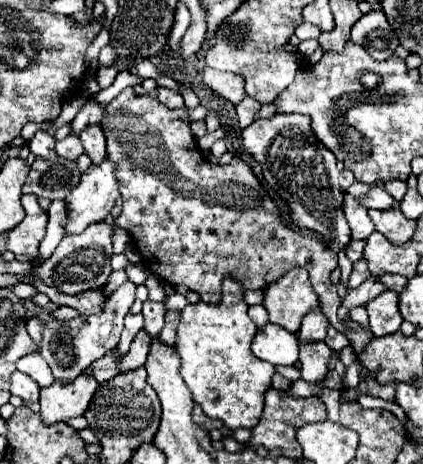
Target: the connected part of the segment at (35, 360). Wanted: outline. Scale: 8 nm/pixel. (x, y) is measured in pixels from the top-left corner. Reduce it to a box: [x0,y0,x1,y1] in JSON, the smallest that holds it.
[17,351,55,387]

